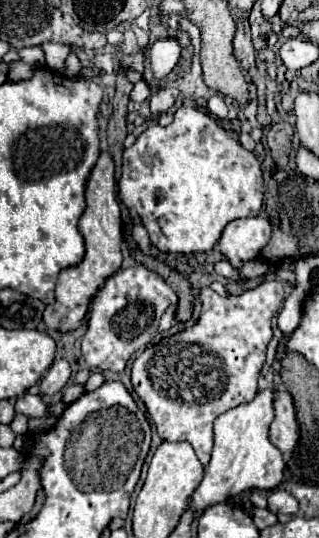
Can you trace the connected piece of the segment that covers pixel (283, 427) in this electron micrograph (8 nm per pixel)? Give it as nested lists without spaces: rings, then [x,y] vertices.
[[[287,389],[277,391],[275,419],[273,419],[271,429],[269,429],[269,439],[281,453],[293,453],[297,447],[299,423],[295,417],[293,397]]]

